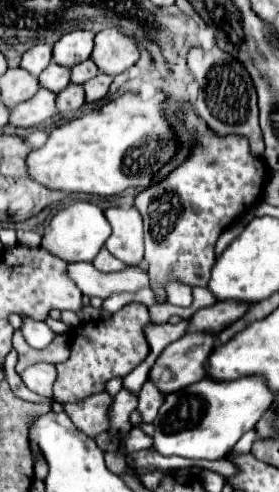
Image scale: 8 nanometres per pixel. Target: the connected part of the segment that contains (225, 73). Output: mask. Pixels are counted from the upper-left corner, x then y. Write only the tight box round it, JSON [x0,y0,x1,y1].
[187,45,263,157]

